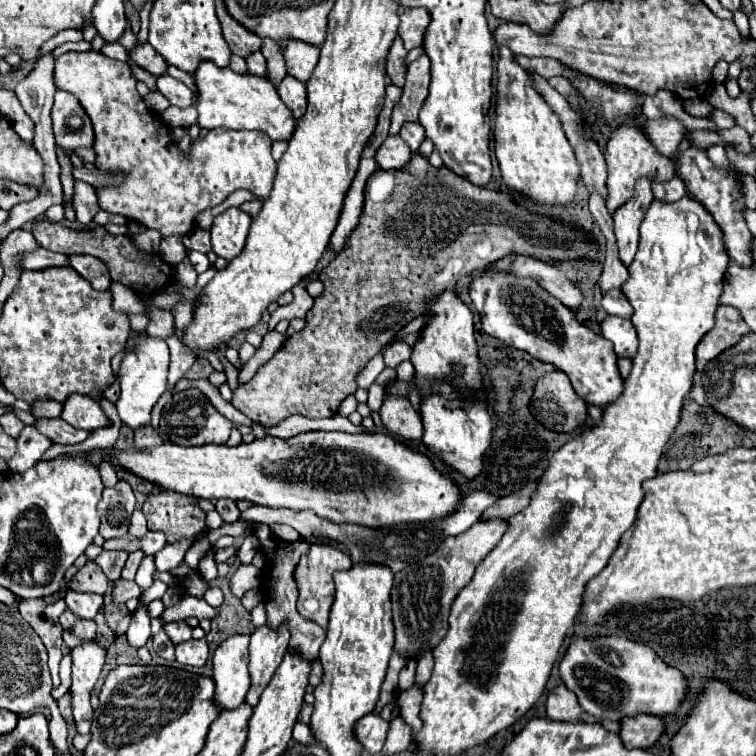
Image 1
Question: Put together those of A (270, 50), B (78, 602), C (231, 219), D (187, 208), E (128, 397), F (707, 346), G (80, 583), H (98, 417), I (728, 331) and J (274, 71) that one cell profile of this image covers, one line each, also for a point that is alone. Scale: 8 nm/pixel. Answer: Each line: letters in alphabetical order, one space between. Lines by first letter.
A J
B
C
D
E
F I
G
H

